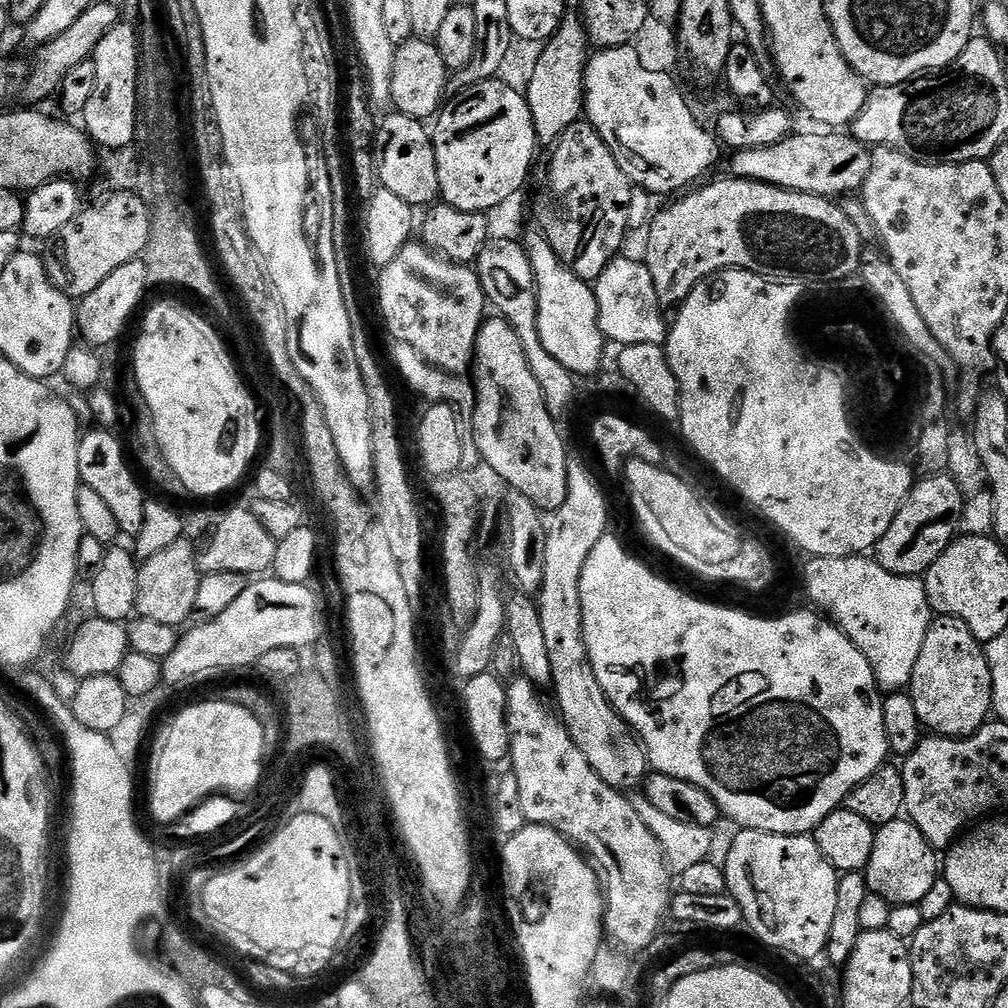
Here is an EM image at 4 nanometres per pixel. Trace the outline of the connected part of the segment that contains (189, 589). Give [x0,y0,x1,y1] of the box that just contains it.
[135,538,201,629]

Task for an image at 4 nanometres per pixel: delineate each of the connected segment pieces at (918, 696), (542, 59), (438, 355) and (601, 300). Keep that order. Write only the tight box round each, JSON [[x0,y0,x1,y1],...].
[[910,615,992,736],[526,14,590,145],[378,242,486,373],[594,259,670,346]]

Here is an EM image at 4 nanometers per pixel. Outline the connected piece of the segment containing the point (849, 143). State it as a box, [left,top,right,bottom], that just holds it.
[728,130,872,198]

